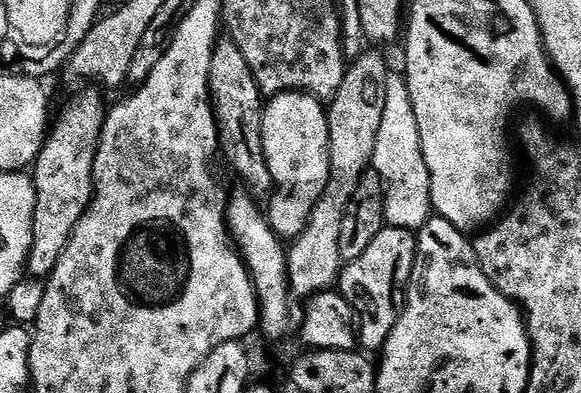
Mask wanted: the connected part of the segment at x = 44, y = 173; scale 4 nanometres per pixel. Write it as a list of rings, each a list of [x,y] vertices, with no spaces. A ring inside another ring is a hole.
[[[96,87],[86,88],[89,88],[86,92],[71,97],[69,105],[58,116],[56,113],[41,152],[31,168],[33,185],[37,187],[37,201],[27,272],[33,278],[48,278],[53,273],[59,258],[63,258],[63,250],[67,250],[67,242],[75,226],[79,226],[89,203],[93,201],[93,167],[105,125],[107,104],[101,101]]]

